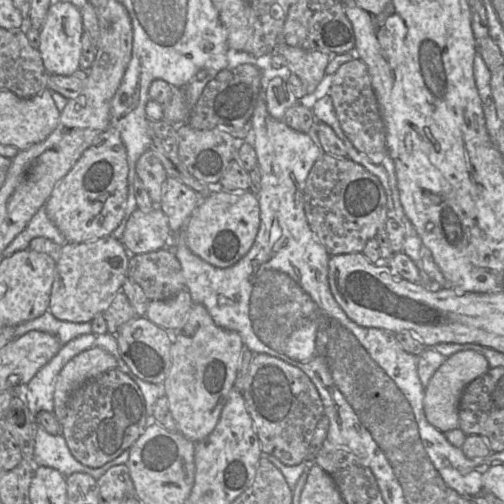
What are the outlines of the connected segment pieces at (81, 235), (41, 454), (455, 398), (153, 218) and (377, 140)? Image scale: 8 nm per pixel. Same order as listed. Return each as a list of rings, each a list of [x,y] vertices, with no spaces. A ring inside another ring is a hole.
[[[108,127],[83,152],[54,187],[45,207],[67,242],[83,243],[110,236],[125,214],[128,195],[127,151],[119,132]]]
[[[38,431],[34,444],[34,463],[36,466],[46,466],[58,470],[65,477],[73,473],[85,473],[98,480],[113,466],[126,464],[129,450],[99,468],[90,468],[81,464],[70,452],[65,438],[52,435],[47,431]]]
[[[462,350],[447,357],[425,387],[423,410],[427,421],[443,433],[456,429],[459,423],[459,402],[465,387],[488,369],[487,359],[475,350]]]
[[[154,206],[150,211],[136,209],[131,214],[121,241],[135,255],[168,247],[172,236],[167,216],[159,206]]]
[[[354,59],[340,66],[333,75],[330,95],[341,128],[354,148],[366,155],[373,164],[382,165],[388,155],[386,129],[364,62]]]

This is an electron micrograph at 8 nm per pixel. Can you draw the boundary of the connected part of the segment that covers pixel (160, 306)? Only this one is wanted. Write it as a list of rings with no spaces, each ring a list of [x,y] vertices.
[[[187,289],[167,300],[152,300],[145,314],[151,322],[166,329],[180,329],[193,306],[191,295]]]

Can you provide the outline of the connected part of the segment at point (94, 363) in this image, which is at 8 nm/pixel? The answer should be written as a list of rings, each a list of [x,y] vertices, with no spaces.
[[[91,348],[72,358],[61,370],[55,385],[52,413],[57,420],[63,421],[67,401],[79,387],[116,367],[115,358],[102,348]]]

